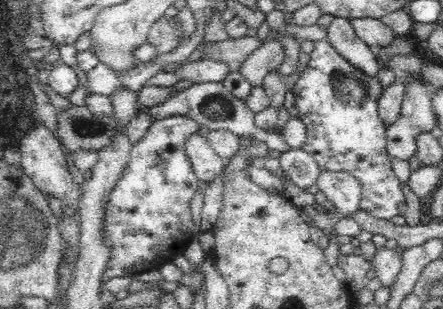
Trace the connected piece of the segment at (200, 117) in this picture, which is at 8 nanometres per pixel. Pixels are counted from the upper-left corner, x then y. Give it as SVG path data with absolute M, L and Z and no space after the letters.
M201 82L193 83L176 95L169 97L169 102L159 104L159 106L144 107L139 110L139 113L145 112L152 116L155 121L167 116L187 116L195 120L198 124L207 126L210 130L229 130L233 135L240 137L253 137L253 140L264 143L269 150L290 152L292 149L289 144L279 136L272 132L271 129L262 130L257 128L254 122L254 113L246 106L246 102L234 96L224 83L220 82Z

